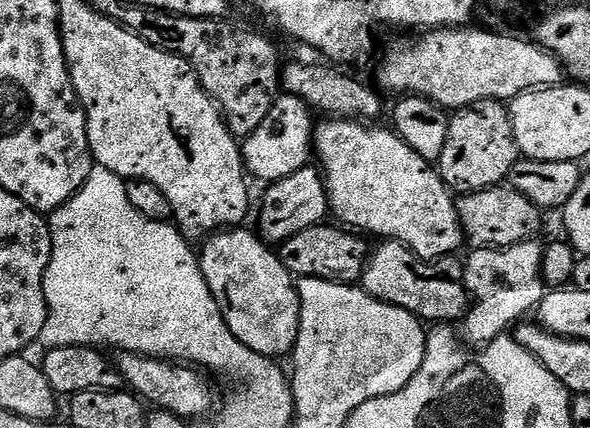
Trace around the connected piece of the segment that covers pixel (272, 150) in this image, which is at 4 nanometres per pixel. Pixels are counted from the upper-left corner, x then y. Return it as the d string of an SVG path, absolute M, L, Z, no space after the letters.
M286 93L278 96L271 112L267 112L263 124L259 124L259 128L255 128L255 132L251 132L251 136L244 139L243 161L246 171L252 177L254 174L259 181L265 182L264 184L272 184L291 176L291 172L299 172L299 168L310 165L311 155L314 153L313 132L315 121L313 122L313 117L315 117L314 111L303 100Z

